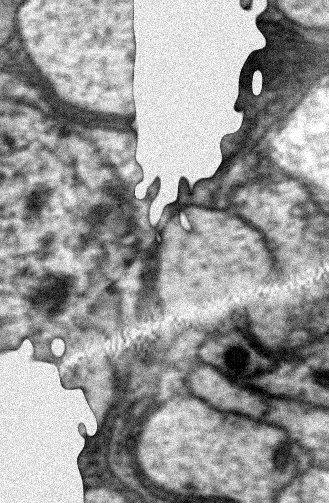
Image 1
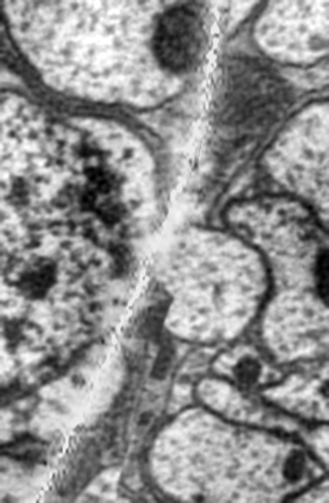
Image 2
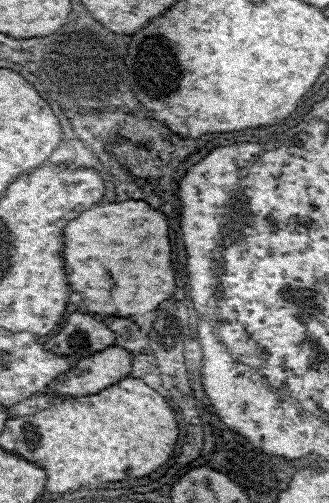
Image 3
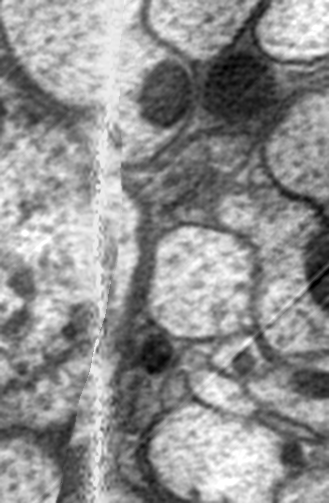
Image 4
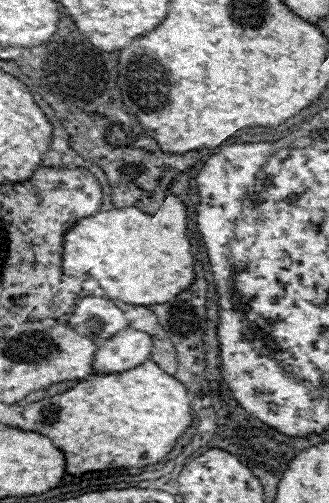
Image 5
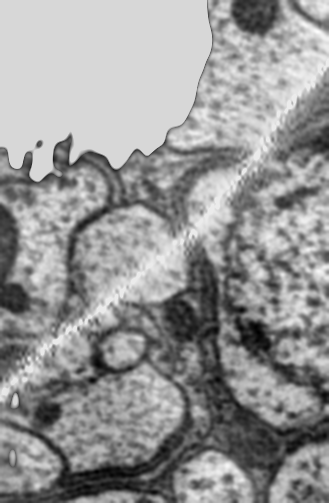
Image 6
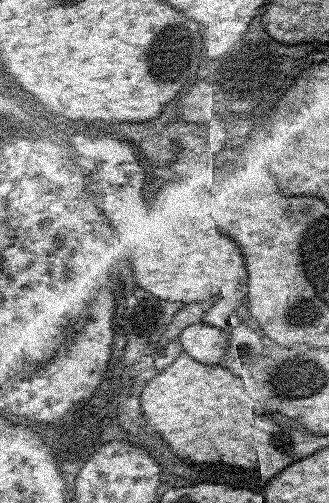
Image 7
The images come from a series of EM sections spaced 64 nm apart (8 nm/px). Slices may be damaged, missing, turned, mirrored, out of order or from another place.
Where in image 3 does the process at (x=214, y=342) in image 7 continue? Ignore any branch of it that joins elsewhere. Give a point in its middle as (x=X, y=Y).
(x=91, y=376)

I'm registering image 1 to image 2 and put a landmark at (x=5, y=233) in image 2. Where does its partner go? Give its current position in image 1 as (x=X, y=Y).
(x=18, y=247)

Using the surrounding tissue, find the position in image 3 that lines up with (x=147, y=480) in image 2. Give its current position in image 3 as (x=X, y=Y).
(x=176, y=454)

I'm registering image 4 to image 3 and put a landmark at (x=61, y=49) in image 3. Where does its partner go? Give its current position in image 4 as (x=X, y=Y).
(x=263, y=74)

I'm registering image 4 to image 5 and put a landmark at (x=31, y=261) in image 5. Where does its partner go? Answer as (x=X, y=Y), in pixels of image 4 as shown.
(x=281, y=276)

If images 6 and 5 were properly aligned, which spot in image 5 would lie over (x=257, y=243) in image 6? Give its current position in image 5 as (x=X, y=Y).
(x=262, y=240)

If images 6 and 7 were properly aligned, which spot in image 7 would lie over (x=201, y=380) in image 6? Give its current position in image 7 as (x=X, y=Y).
(x=127, y=376)

